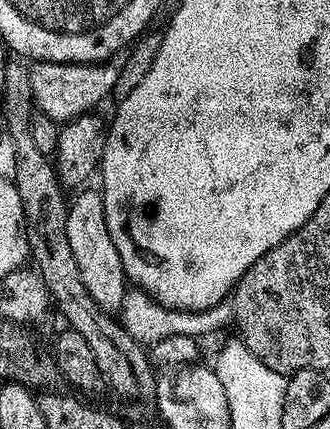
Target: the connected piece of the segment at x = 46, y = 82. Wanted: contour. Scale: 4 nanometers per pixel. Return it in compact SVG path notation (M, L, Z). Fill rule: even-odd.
M110 59L95 65L68 65L67 63L55 63L54 61L39 61L29 65L31 91L33 92L34 106L44 116L49 117L58 123L74 121L76 117L83 117L94 112L93 109L100 101L105 101L108 97L114 96L113 88L119 79L121 61Z

